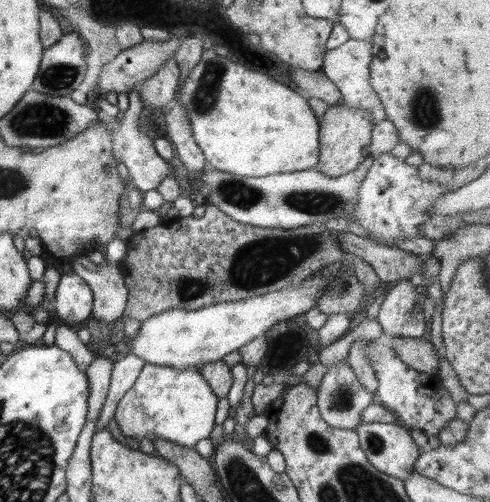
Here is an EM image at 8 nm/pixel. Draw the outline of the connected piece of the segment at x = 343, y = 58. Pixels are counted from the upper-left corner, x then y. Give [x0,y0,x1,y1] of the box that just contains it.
[320,38,386,125]

